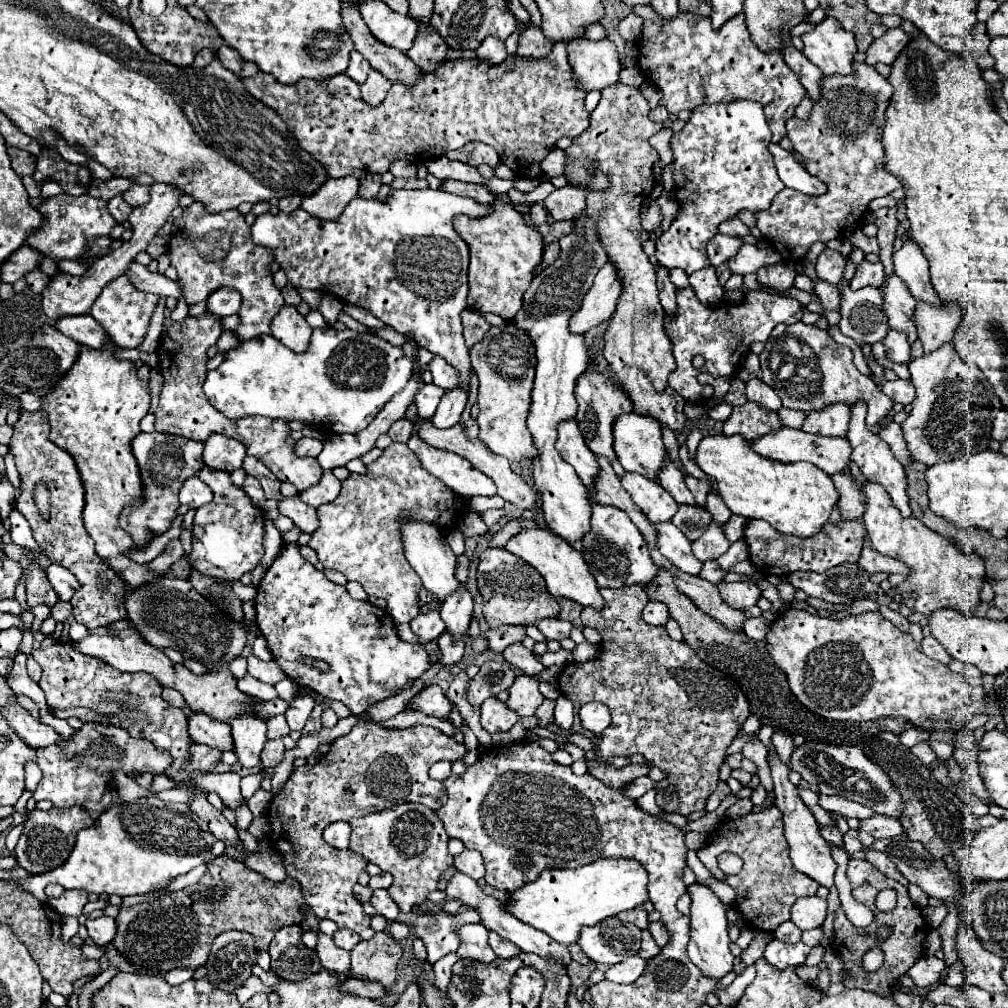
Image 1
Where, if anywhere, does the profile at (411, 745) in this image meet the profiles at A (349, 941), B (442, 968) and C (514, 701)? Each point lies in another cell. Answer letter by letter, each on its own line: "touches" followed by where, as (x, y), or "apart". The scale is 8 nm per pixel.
A: touches (352, 931)
B: apart
C: apart

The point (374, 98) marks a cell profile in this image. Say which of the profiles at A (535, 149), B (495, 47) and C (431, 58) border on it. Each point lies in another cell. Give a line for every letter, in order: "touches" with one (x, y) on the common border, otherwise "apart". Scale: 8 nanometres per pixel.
A: touches (371, 105)
B: apart
C: apart

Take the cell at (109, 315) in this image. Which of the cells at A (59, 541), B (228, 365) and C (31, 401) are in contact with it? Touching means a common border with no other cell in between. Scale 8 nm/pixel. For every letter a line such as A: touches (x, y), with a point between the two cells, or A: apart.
A: apart
B: apart
C: apart

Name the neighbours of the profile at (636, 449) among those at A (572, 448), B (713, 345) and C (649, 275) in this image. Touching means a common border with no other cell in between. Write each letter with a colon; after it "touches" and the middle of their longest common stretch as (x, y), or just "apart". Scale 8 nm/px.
A: apart
B: apart
C: touches (648, 417)

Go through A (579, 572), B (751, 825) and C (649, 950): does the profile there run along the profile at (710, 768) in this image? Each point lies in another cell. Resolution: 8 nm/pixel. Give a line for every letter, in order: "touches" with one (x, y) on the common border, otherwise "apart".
A: touches (597, 609)
B: apart
C: apart

